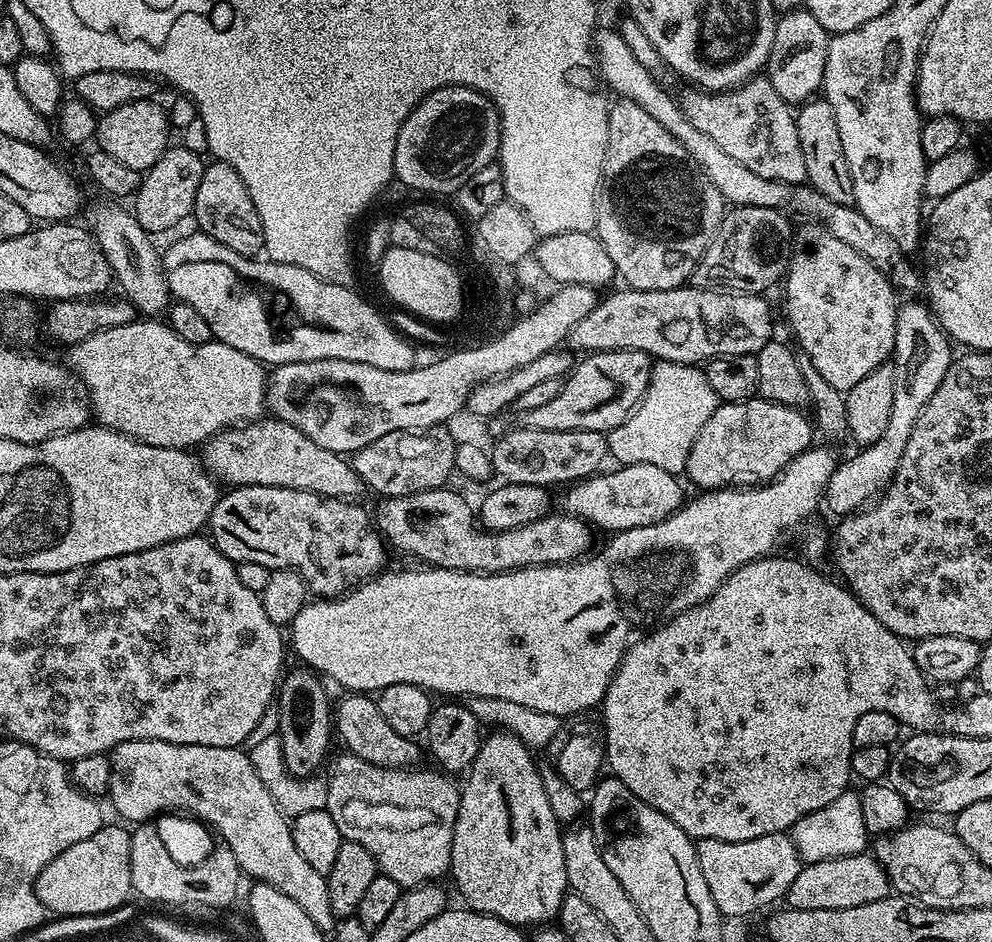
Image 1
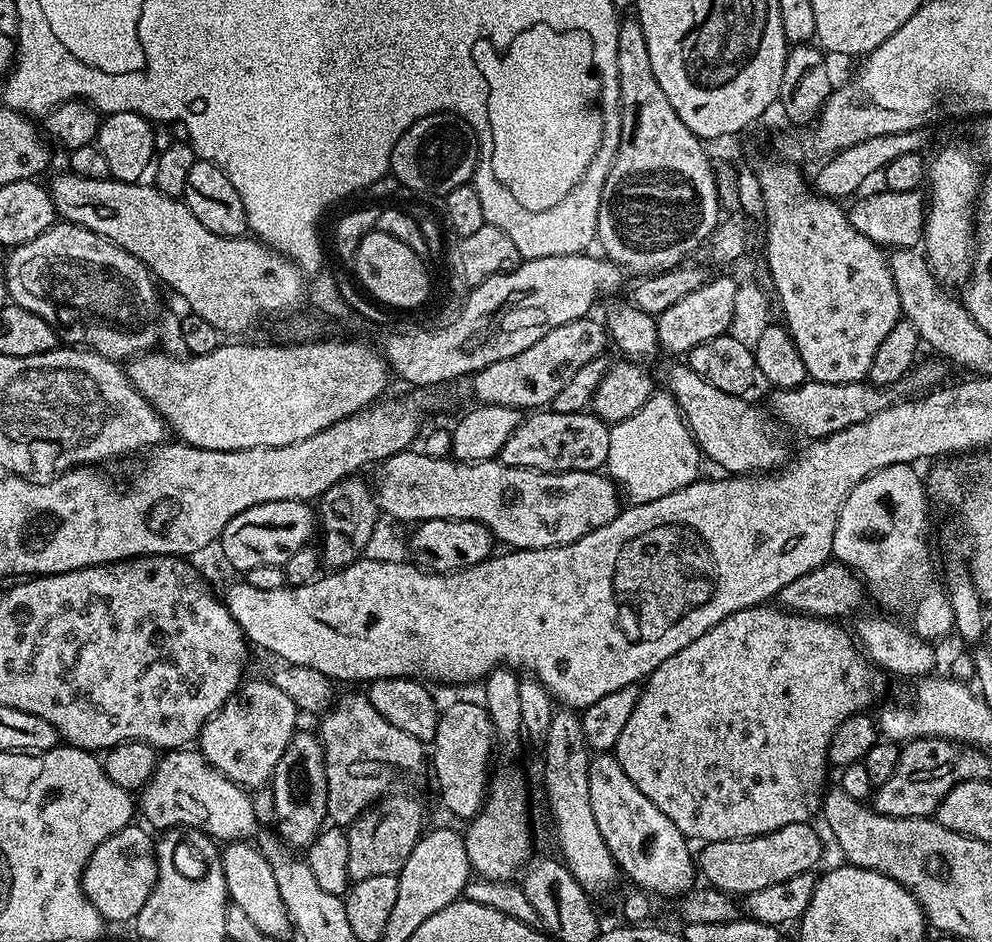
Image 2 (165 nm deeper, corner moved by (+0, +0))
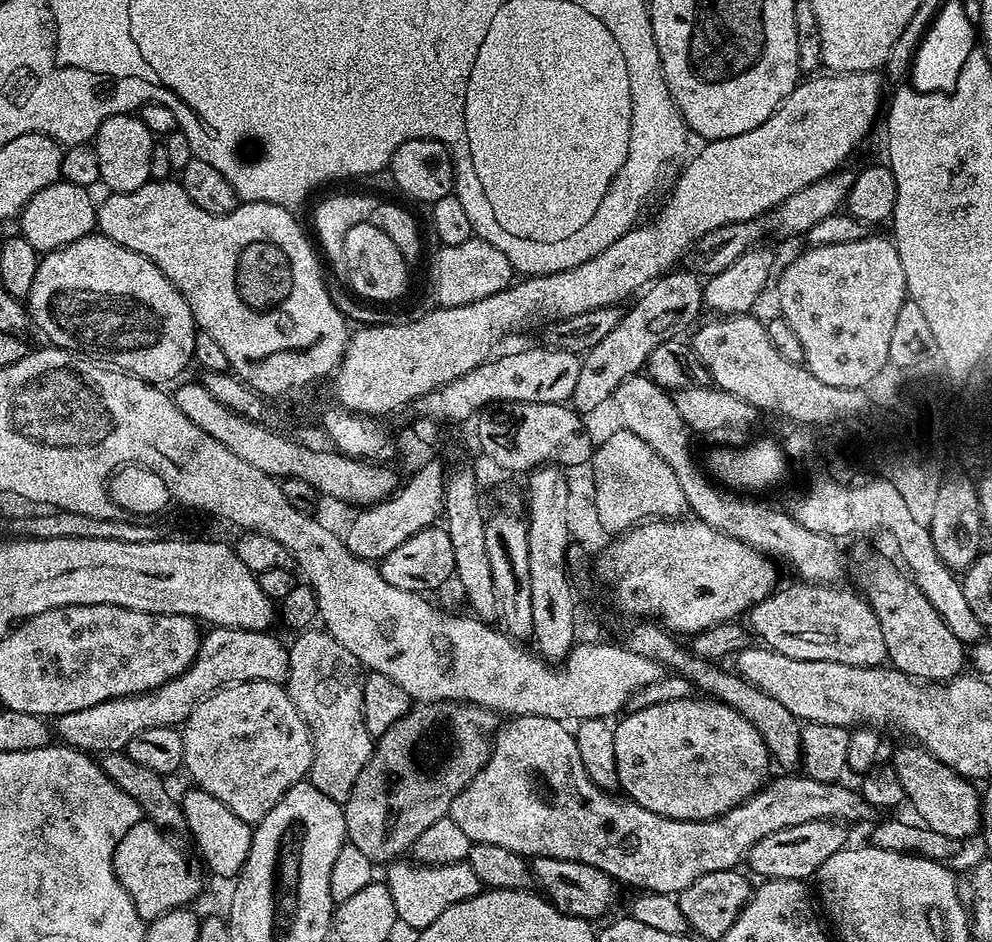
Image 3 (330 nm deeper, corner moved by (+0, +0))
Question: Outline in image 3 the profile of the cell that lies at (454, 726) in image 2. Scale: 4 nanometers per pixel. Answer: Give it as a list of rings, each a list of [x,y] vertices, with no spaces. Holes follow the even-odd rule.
[[[517,716],[509,719],[507,722],[509,724],[501,723],[498,731],[495,733],[494,739],[490,745],[488,761],[484,769],[460,791],[458,798],[454,798],[454,802],[448,811],[448,816],[451,820],[465,832],[466,838],[470,838],[473,844],[502,846],[505,850],[514,850],[519,856],[525,858],[545,856],[546,858],[566,858],[567,860],[586,862],[586,866],[594,866],[621,885],[630,884],[632,887],[636,888],[634,890],[678,894],[682,890],[686,890],[686,886],[690,886],[690,882],[698,882],[698,878],[702,878],[702,874],[714,874],[714,870],[735,869],[737,865],[739,865],[736,863],[738,863],[739,860],[741,863],[741,861],[747,857],[751,848],[758,842],[762,842],[762,838],[766,838],[766,834],[774,834],[778,830],[789,828],[790,826],[802,826],[802,822],[834,820],[837,822],[847,822],[849,825],[852,825],[858,823],[859,820],[869,819],[868,821],[871,821],[873,819],[871,816],[874,815],[874,809],[864,800],[864,797],[860,795],[855,787],[847,788],[844,782],[823,784],[803,774],[780,774],[777,780],[775,780],[775,778],[769,779],[764,787],[758,789],[749,800],[743,800],[741,804],[734,806],[729,812],[722,814],[716,820],[679,820],[678,818],[666,818],[662,814],[654,814],[654,810],[646,810],[642,806],[638,806],[630,799],[621,798],[621,800],[619,800],[616,794],[599,788],[590,778],[590,774],[586,774],[586,766],[582,766],[582,757],[578,754],[578,746],[576,745],[576,737],[573,729],[569,727],[565,721],[555,720],[554,718],[542,718],[541,716]]]

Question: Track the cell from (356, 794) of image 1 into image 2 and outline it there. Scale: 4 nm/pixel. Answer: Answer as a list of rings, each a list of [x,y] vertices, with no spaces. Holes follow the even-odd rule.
[[[363,691],[348,692],[337,699],[318,727],[318,735],[324,747],[326,766],[326,790],[328,791],[328,820],[336,826],[354,823],[369,806],[381,799],[382,793],[392,784],[391,776],[403,772],[416,772],[426,760],[425,741],[390,726],[378,710],[368,701]]]

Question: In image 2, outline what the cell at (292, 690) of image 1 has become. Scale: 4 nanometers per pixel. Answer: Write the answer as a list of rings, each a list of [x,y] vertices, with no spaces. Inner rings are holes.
[[[297,730],[290,738],[290,746],[286,746],[282,758],[278,758],[278,766],[270,781],[270,791],[276,807],[274,828],[280,839],[297,849],[307,849],[328,820],[324,747],[315,731]]]

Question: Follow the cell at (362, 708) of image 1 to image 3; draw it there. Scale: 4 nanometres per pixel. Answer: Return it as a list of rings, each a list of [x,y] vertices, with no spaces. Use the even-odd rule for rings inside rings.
[[[217,628],[203,633],[194,662],[170,682],[137,696],[123,696],[86,710],[55,717],[54,736],[59,743],[89,754],[124,752],[134,734],[147,728],[170,728],[184,721],[210,694],[229,684],[242,682],[274,682],[284,684],[288,678],[288,648],[271,631],[255,632],[241,628]]]

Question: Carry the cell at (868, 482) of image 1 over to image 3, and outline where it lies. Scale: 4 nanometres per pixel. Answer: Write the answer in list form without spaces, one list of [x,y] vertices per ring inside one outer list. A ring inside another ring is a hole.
[[[872,556],[860,564],[860,584],[863,595],[871,604],[878,622],[882,626],[882,634],[888,650],[891,667],[908,676],[914,676],[921,682],[947,682],[961,675],[966,668],[966,648],[960,639],[950,630],[950,626],[942,620],[942,614],[934,608],[922,592],[919,585],[903,567],[891,564],[888,560],[879,560]]]

